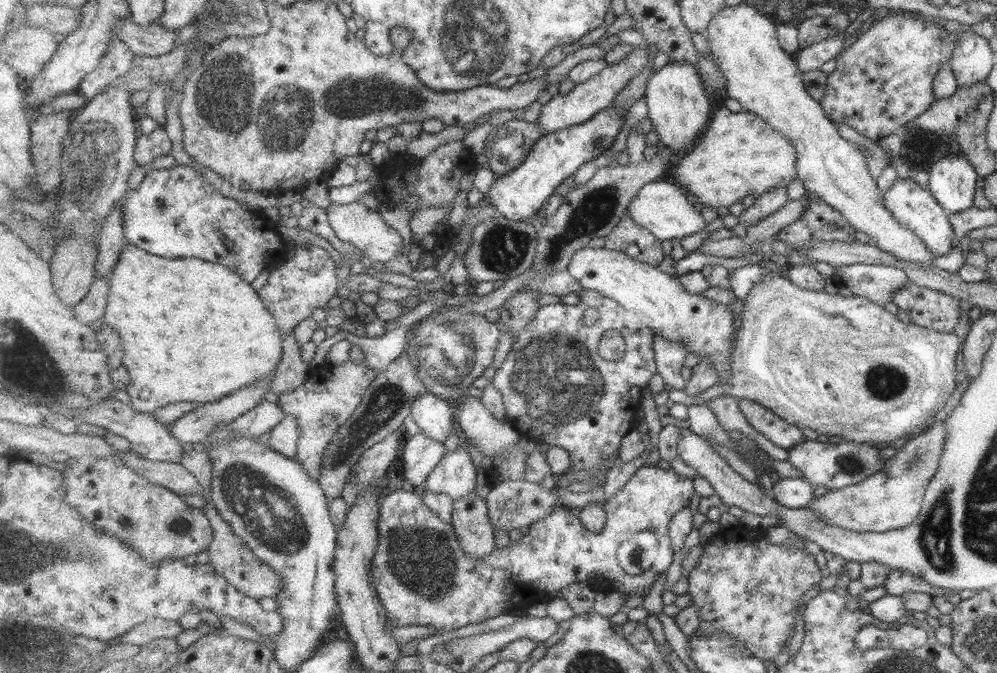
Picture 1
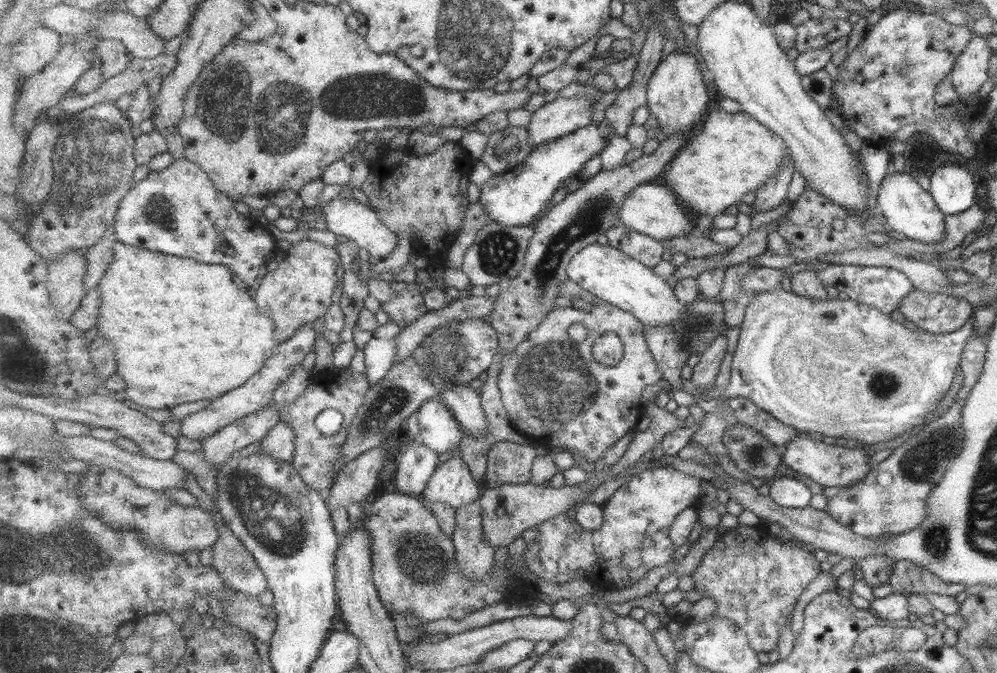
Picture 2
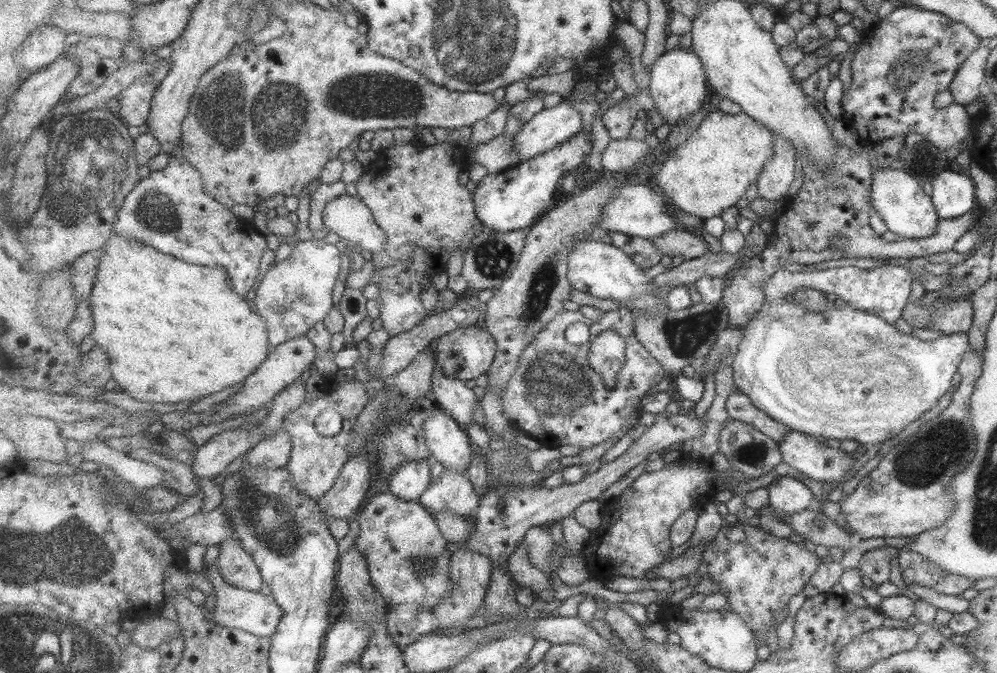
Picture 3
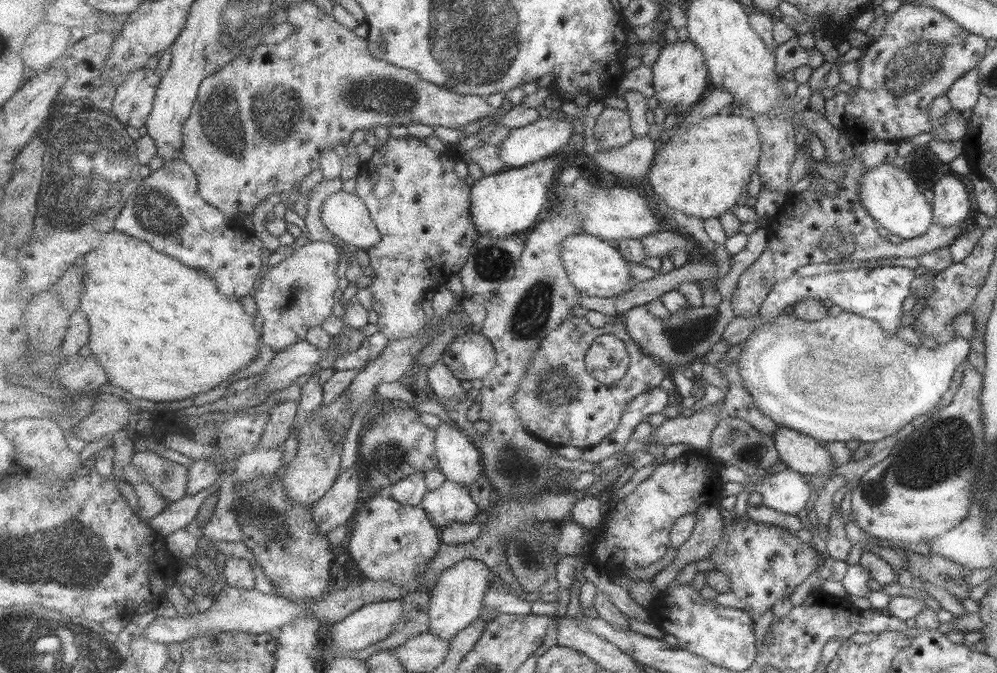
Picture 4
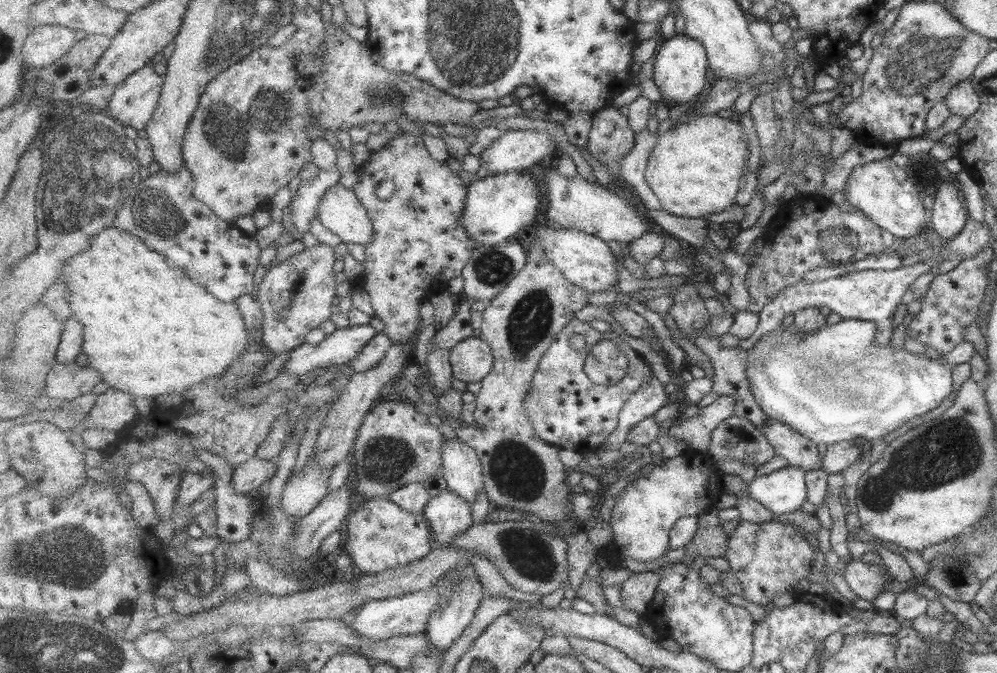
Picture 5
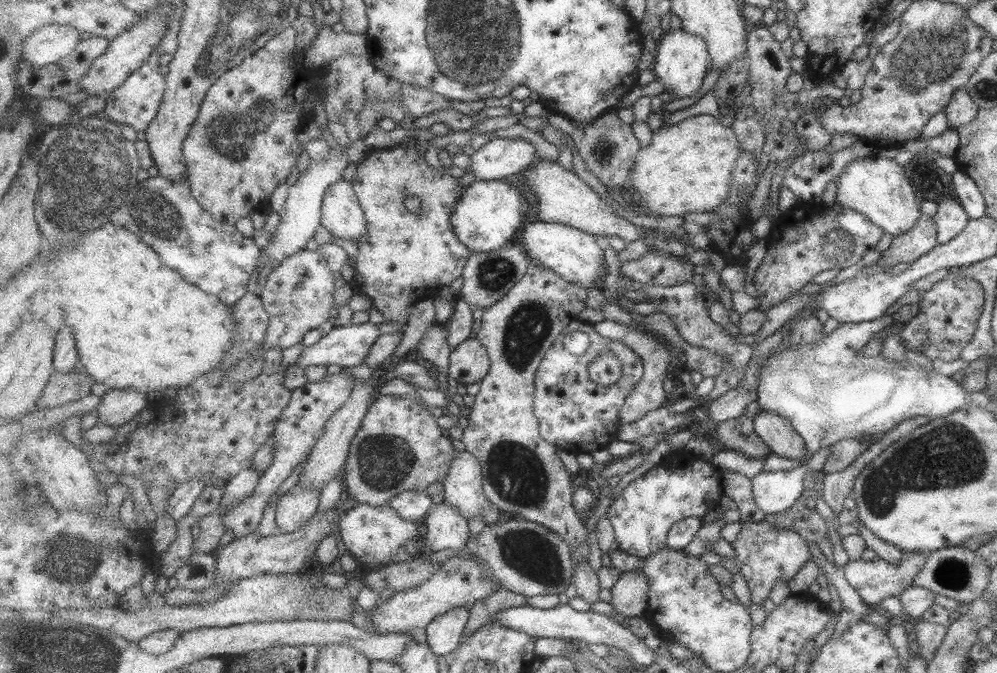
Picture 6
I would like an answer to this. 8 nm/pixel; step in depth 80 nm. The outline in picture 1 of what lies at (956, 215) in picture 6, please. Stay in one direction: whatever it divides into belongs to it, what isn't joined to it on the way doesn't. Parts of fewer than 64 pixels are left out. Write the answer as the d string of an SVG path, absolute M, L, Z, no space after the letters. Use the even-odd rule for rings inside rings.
M959 151L949 153L933 163L927 187L937 203L950 214L972 208L977 174L975 167Z

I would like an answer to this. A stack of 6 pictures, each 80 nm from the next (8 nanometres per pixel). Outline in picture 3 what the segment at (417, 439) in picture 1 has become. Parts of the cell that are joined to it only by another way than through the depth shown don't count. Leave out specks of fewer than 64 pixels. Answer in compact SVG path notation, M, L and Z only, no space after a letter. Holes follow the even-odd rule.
M418 458L397 469L388 480L390 492L409 502L420 502L423 493L431 486L431 465L434 459Z

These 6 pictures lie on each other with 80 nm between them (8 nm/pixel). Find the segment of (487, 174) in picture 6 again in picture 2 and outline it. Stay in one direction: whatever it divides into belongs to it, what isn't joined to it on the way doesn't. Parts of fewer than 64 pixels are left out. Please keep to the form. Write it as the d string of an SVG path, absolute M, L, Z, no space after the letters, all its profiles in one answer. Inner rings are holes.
M586 95L565 99L556 98L531 115L528 124L529 142L535 149L555 142L572 132L588 127L593 120L595 103Z

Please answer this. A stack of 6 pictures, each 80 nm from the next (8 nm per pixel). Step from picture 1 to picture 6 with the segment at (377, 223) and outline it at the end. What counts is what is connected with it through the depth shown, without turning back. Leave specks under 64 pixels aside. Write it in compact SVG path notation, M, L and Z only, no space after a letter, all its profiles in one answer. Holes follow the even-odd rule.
M341 180L329 188L323 204L322 226L342 239L359 239L367 233L367 218L353 183Z

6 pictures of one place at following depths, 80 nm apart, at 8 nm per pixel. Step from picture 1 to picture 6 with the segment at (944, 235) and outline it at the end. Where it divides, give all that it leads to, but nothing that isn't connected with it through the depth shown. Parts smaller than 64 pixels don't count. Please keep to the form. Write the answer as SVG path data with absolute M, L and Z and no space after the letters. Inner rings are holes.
M868 155L860 159L853 159L837 178L835 204L863 215L869 223L876 225L884 234L891 237L900 236L911 230L919 219L919 206L911 184L907 184L904 170L893 159Z

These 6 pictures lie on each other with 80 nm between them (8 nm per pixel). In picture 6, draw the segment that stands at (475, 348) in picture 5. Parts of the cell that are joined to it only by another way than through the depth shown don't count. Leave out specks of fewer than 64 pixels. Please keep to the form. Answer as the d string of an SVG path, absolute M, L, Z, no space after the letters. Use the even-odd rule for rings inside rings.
M467 339L451 353L448 376L457 379L464 388L480 383L490 371L491 363L487 347L479 339Z

